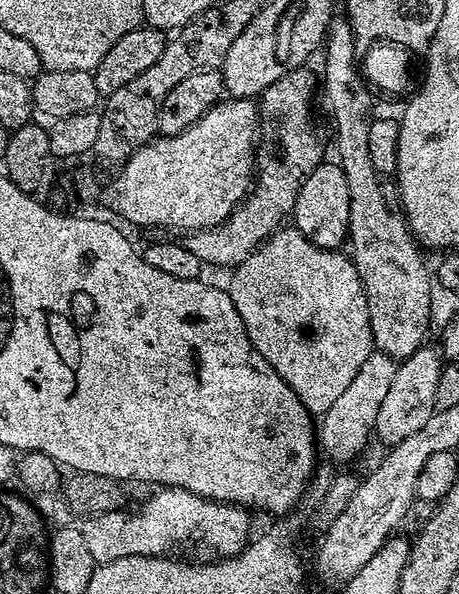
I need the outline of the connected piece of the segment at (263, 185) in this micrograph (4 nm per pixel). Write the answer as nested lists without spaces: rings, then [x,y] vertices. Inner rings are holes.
[[[310,67],[295,68],[289,74],[285,74],[273,86],[269,86],[258,97],[259,110],[259,135],[255,150],[255,174],[253,187],[247,193],[242,204],[233,209],[231,217],[225,224],[219,224],[215,228],[201,228],[182,237],[181,243],[186,248],[193,250],[197,258],[203,263],[216,263],[234,269],[245,257],[254,252],[264,240],[270,238],[273,233],[284,223],[283,220],[295,211],[297,194],[301,194],[301,186],[305,186],[305,178],[317,170],[319,164],[324,163],[323,148],[315,137],[315,120],[311,117],[311,99],[317,96],[317,76],[310,72]]]

